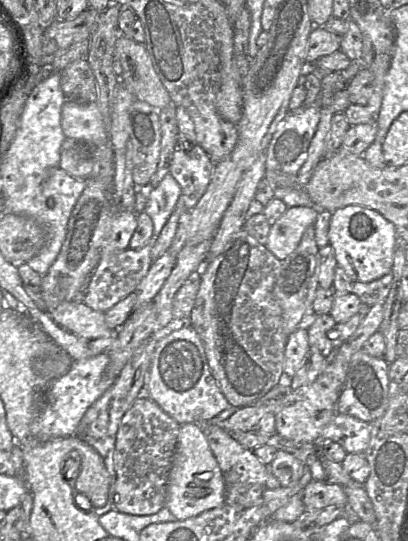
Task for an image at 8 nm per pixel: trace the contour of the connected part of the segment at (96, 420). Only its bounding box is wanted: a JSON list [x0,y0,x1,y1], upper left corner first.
[74,336,156,516]

